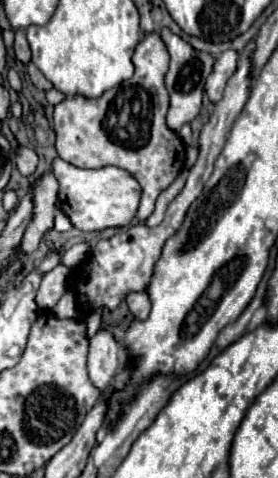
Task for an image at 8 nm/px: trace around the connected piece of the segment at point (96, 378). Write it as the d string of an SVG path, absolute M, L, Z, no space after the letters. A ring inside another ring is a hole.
M98 331L90 339L88 353L88 375L96 389L104 391L120 369L120 345L114 341L110 331Z

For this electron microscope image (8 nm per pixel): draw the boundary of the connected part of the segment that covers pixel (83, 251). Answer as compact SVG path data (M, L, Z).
M80 243L80 245L74 245L74 247L70 247L66 253L64 253L64 257L62 257L62 263L66 265L66 267L76 267L76 265L80 265L82 263L82 259L88 255L88 245L86 243Z

